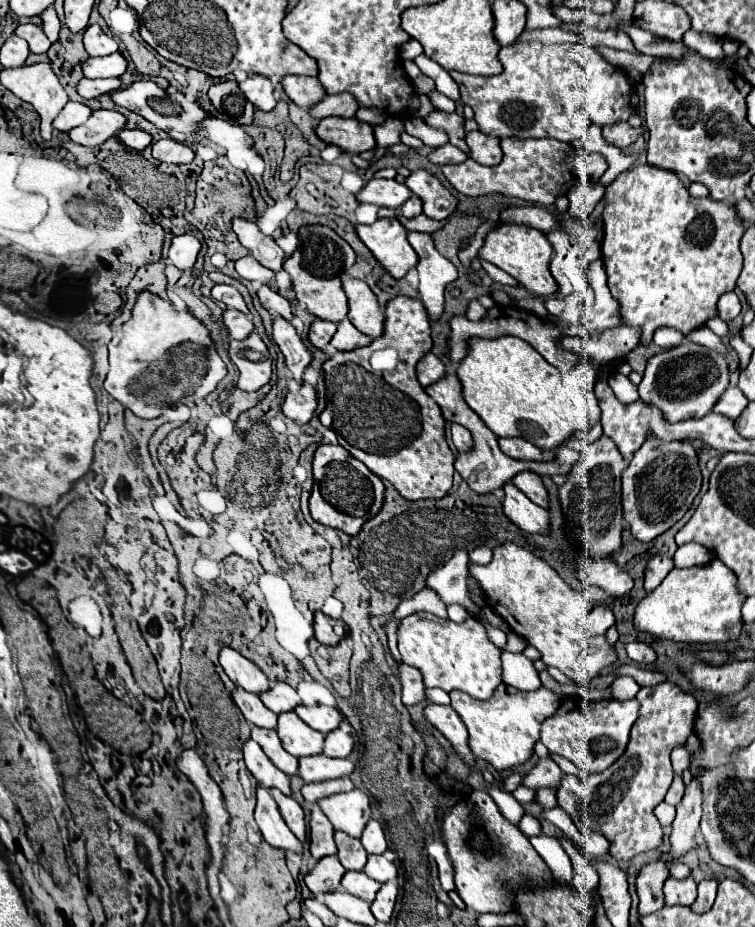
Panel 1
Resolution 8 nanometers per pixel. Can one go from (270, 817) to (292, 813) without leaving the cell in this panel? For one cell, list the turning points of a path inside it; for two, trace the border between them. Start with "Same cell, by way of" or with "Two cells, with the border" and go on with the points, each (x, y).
Two cells, with the border (268, 788), (271, 797), (279, 806), (279, 811), (287, 827), (303, 843)

